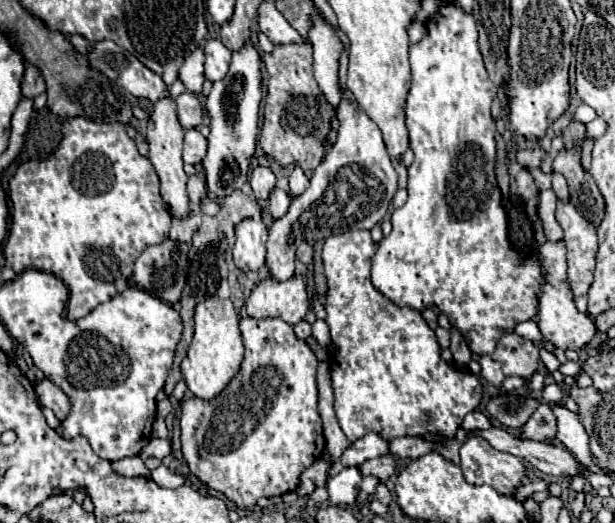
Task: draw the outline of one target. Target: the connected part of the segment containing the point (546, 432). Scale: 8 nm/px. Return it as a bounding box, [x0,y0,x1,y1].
[520,404,556,440]

